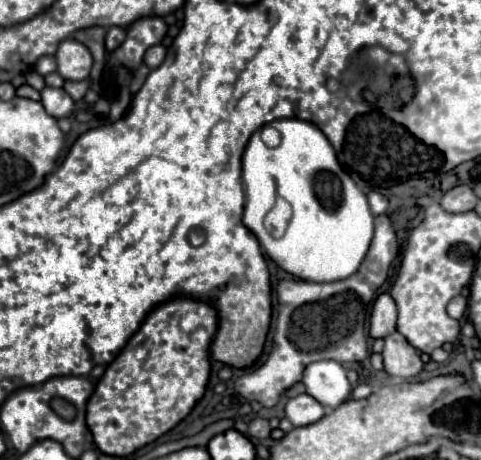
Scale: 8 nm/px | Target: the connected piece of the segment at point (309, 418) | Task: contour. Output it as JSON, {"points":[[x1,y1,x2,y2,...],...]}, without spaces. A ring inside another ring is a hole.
{"points":[[309,394,293,396,285,404,285,416,291,420,293,426,313,424,321,420,325,414,327,414,327,408,321,406,315,398,309,398]]}

